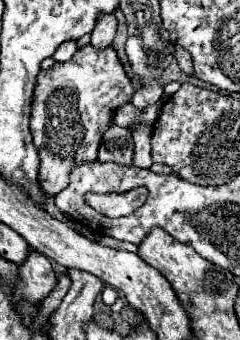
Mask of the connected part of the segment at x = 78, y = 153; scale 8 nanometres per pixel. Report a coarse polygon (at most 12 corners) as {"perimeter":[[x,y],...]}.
{"perimeter":[[113,48],[39,72],[29,126],[45,196],[97,160],[135,88]]}

